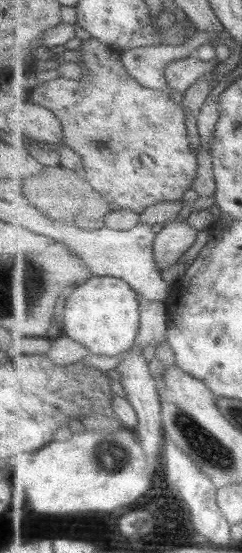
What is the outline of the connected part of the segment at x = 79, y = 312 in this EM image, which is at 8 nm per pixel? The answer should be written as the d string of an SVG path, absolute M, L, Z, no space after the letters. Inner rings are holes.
M96 276L90 278L88 284L76 288L76 294L68 300L68 312L66 312L66 332L68 336L84 343L90 352L94 354L118 356L130 352L135 347L138 335L141 331L142 303L140 293L126 279L115 276Z

